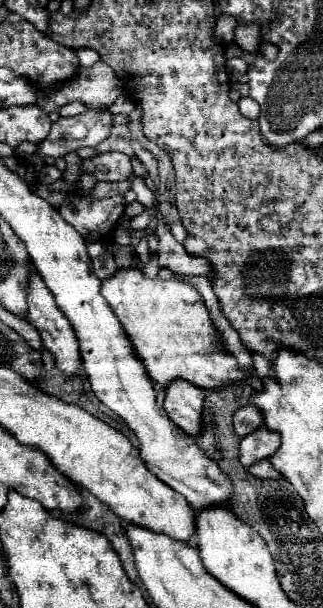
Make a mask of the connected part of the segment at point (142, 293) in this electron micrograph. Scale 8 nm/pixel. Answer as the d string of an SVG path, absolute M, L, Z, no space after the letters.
M120 269L114 277L106 279L102 283L102 295L110 303L112 311L124 325L140 361L146 365L150 377L166 387L174 379L186 379L200 389L224 389L226 385L232 385L236 381L244 381L248 375L254 375L254 369L248 371L238 365L238 361L232 357L232 353L226 347L226 341L222 333L216 329L202 295L186 281L182 279L148 279L138 269Z

